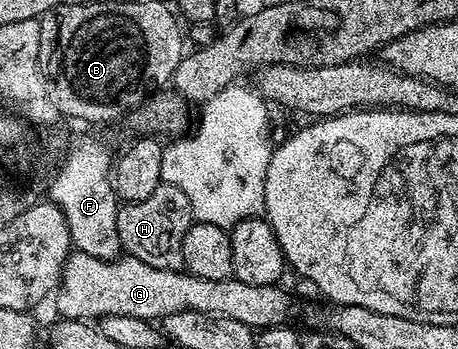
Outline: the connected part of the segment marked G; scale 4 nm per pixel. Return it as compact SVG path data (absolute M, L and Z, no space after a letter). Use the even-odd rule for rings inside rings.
M79 249L73 250L64 263L62 282L55 292L56 307L65 319L99 321L107 315L118 317L142 317L153 321L163 321L168 315L183 311L198 313L214 313L222 317L230 317L234 321L242 321L242 325L259 329L282 325L291 320L292 299L280 285L246 285L246 281L238 281L229 277L222 281L209 281L207 277L191 275L186 270L154 269L154 265L146 265L146 261L138 261L133 255L125 254L115 259L99 259Z

